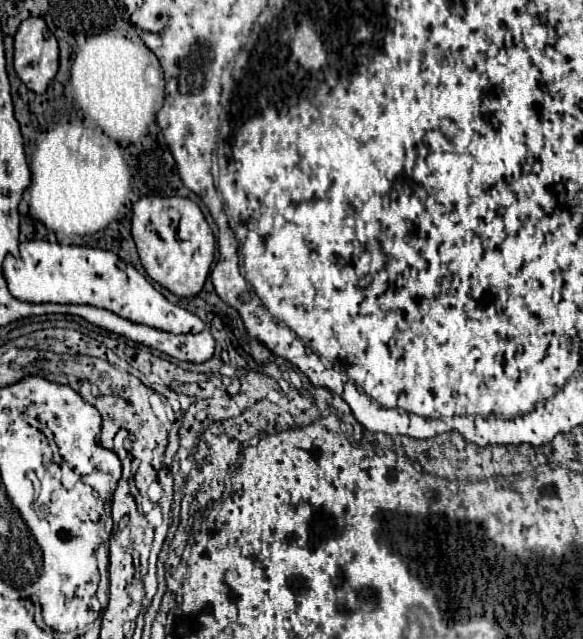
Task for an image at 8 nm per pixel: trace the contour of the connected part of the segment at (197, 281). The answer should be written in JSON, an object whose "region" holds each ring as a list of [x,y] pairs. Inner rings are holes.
{"region":[[[143,197],[133,207],[131,233],[147,275],[177,297],[197,295],[209,275],[215,237],[197,203],[181,197]]]}

